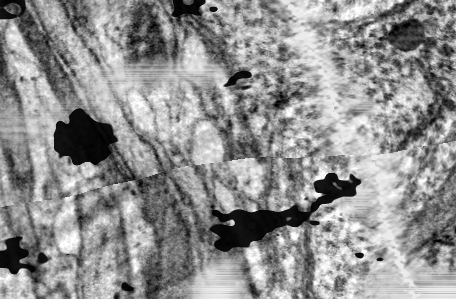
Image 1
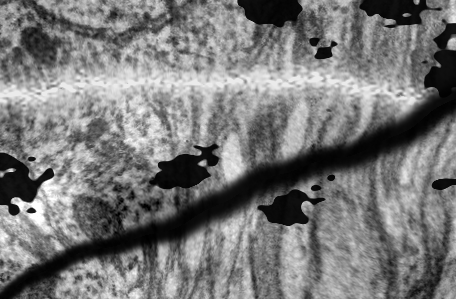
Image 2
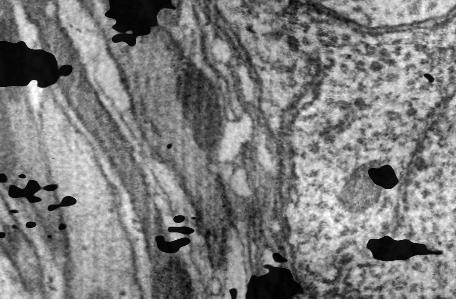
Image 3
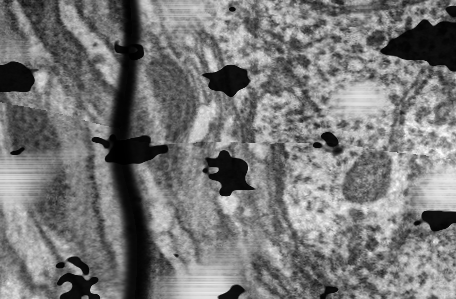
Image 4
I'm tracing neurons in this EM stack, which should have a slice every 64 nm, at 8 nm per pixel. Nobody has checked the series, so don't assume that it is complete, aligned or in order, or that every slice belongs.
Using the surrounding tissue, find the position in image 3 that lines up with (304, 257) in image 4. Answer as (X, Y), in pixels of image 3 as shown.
(301, 270)

